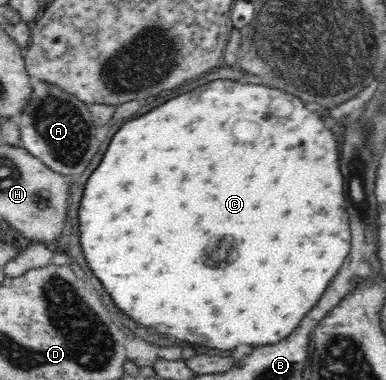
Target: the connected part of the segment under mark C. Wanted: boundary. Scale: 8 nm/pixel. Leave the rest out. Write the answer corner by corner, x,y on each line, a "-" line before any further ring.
217,79
213,83
207,83
207,85
201,85
189,93
183,93
155,109
151,109
149,113
133,119
133,121
127,121
113,137
111,137
111,143
107,145
107,151
103,153
103,159
101,163
97,165
97,169
87,177
85,181
85,187
83,187
83,195
81,195
81,201
79,201
79,247
81,247
81,253
87,261
87,267
91,269
93,277
99,279
101,285
107,295
113,299
115,307
119,307
119,311
123,315
127,315
133,323
137,323
139,327
147,327
147,329
153,329
155,332
159,332
162,335
169,335
169,337
175,337
177,341
185,341
183,335
191,333
191,335
199,335
199,337
189,337
189,346
193,347
207,347
207,349
217,349
217,351
233,351
239,345
269,345
271,343
277,343
281,341
285,335
289,335
289,331
293,331
299,321
303,319
303,315
315,305
315,301
321,297
323,289
327,287
329,279
333,277
333,273
337,273
337,269
341,267
341,261
345,259
347,251
349,251
349,223
347,223
347,211
345,211
345,199
343,199
343,179
339,175
339,169
337,169
337,153
335,153
335,139
331,135
329,129
325,129
323,133
323,123
319,121
319,117
311,111
307,111
299,99
295,99
293,95
287,95
287,93
281,93
277,89
269,89
269,87
263,87
263,85
241,85
241,83
235,83
235,81
223,81
223,79

